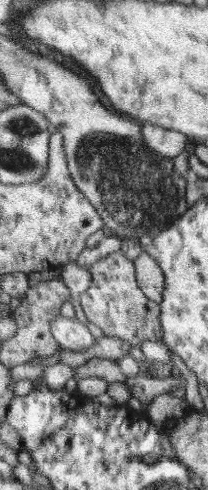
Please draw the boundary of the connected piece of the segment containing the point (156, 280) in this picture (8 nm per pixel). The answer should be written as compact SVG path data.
M140 253L135 260L136 282L143 293L159 304L163 297L164 275L156 259L147 253Z

